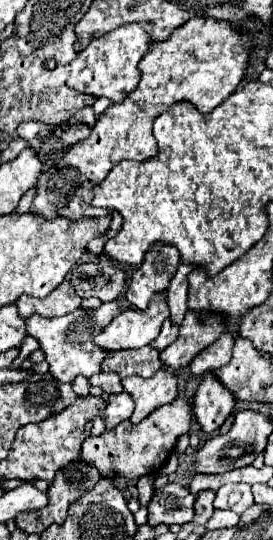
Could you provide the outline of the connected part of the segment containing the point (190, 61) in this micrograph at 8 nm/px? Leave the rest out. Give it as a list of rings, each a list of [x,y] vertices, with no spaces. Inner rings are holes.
[[[192,18],[172,32],[168,40],[154,42],[138,64],[142,78],[132,94],[124,98],[124,102],[110,104],[110,108],[106,108],[106,112],[96,120],[92,134],[72,146],[66,156],[48,170],[48,182],[44,182],[42,172],[38,178],[38,194],[30,212],[42,214],[46,218],[64,216],[70,220],[88,216],[86,208],[90,208],[88,204],[92,200],[92,186],[100,184],[112,166],[116,166],[116,162],[148,160],[156,154],[158,148],[152,136],[152,122],[158,114],[168,110],[178,100],[188,100],[200,112],[210,112],[238,88],[248,68],[252,40],[252,34],[234,30],[234,26],[226,20]],[[72,170],[80,172],[74,180]]]

